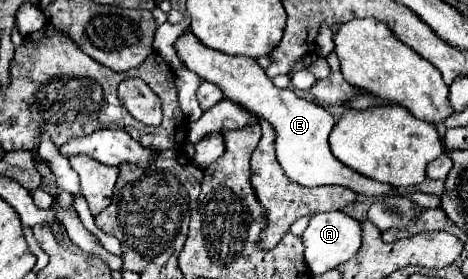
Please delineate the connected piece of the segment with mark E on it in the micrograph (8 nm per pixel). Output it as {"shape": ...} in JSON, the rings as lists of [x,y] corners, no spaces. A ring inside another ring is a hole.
{"shape":[[[184,32],[176,40],[174,48],[176,48],[180,60],[190,70],[194,70],[202,80],[220,86],[220,90],[224,92],[224,96],[228,100],[246,108],[254,116],[268,120],[274,126],[276,156],[290,180],[302,184],[302,186],[308,186],[308,188],[316,188],[316,186],[324,186],[324,184],[340,184],[340,186],[350,188],[364,196],[384,196],[384,194],[392,192],[392,186],[380,184],[366,176],[360,176],[360,174],[352,172],[352,168],[340,164],[334,158],[330,144],[328,144],[328,136],[334,128],[332,114],[326,108],[318,106],[316,102],[300,98],[290,88],[286,88],[286,90],[276,88],[272,84],[272,80],[266,76],[264,68],[260,68],[256,60],[246,58],[246,56],[220,54],[218,50],[206,48],[202,42],[198,42],[198,38],[192,32]],[[220,56],[222,56],[222,60],[220,60]]]}

